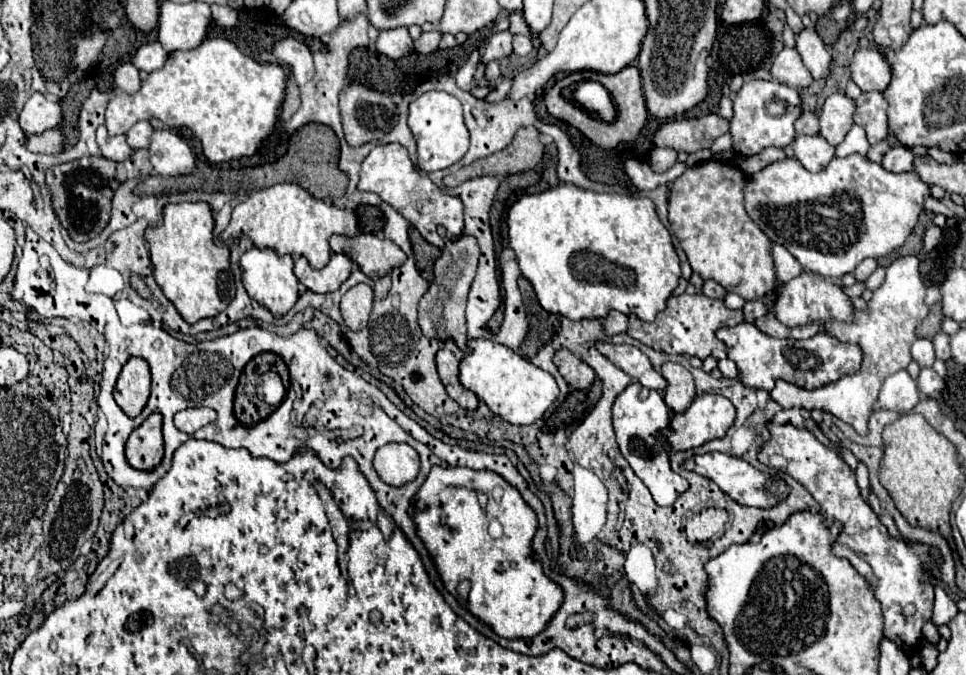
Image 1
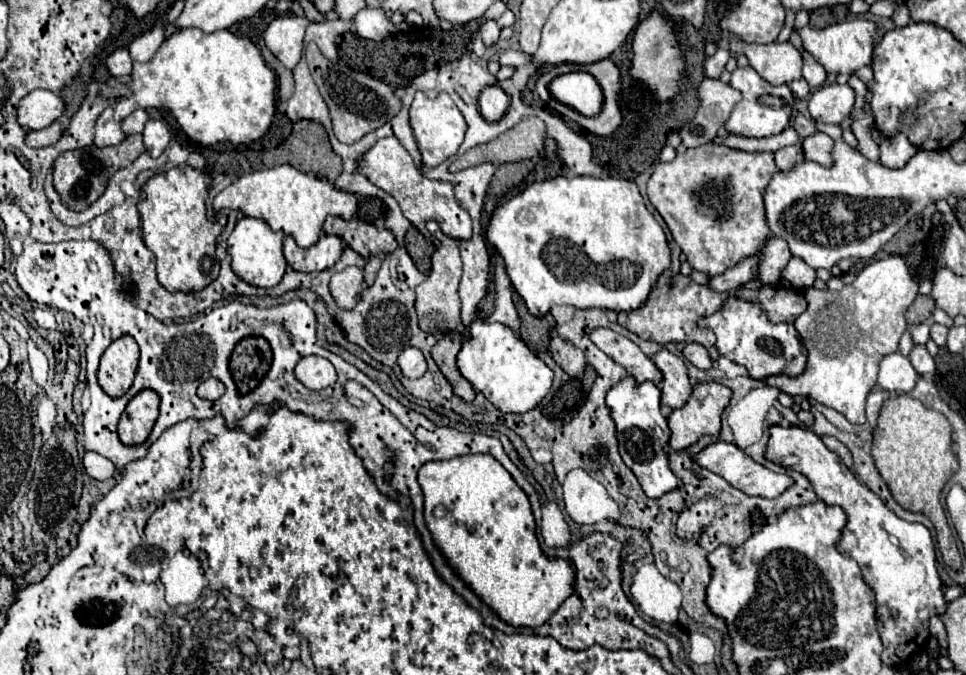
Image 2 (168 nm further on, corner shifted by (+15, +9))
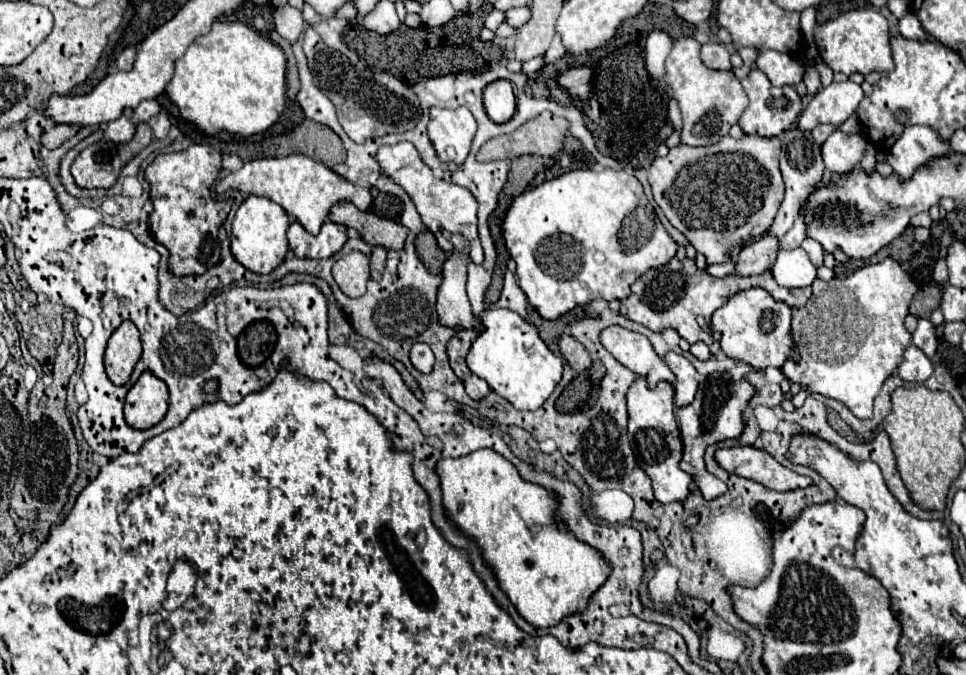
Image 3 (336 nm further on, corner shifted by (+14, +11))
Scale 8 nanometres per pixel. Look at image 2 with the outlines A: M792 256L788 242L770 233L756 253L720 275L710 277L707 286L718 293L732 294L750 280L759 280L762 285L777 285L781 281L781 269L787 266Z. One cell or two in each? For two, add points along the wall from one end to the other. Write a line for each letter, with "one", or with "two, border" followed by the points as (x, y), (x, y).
A: two, border (774, 237), (771, 237), (763, 248), (758, 263), (757, 279)

